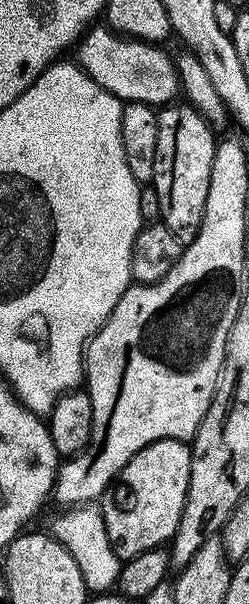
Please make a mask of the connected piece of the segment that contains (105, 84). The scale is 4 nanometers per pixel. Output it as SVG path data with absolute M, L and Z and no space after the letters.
M93 26L75 45L74 60L95 84L122 102L168 106L181 95L181 86L176 61L164 50L154 44L143 44L140 40L121 38L107 26Z

